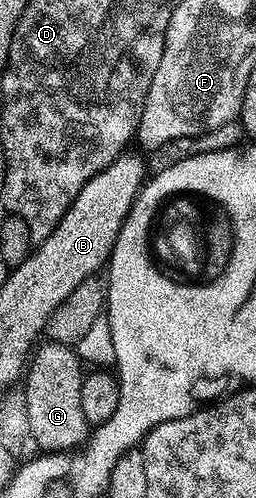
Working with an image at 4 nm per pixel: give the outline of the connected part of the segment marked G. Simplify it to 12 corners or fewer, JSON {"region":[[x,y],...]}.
{"region":[[42,342],[24,372],[26,427],[43,453],[88,435],[84,365]]}

